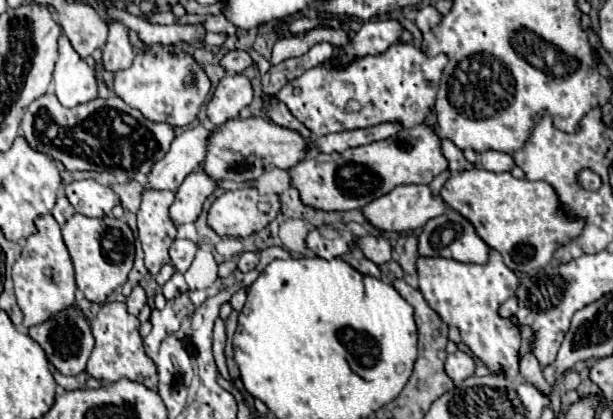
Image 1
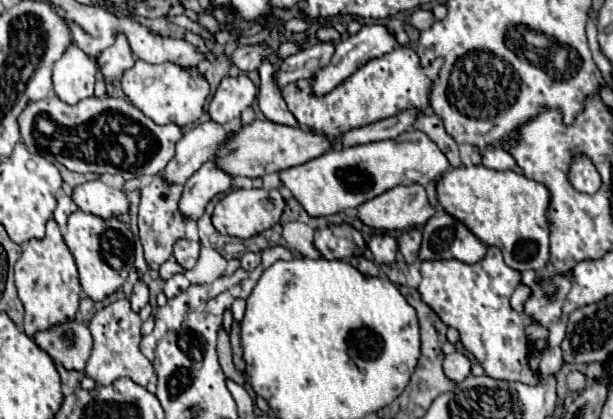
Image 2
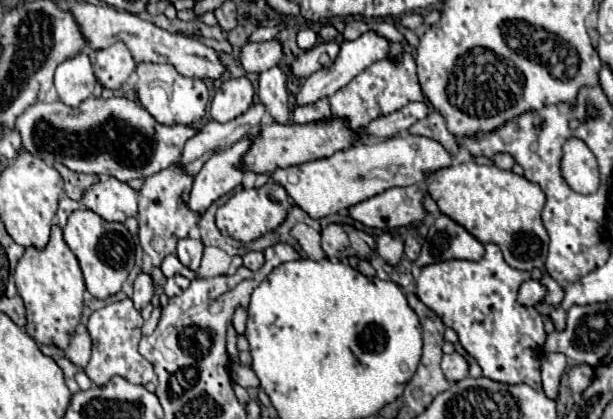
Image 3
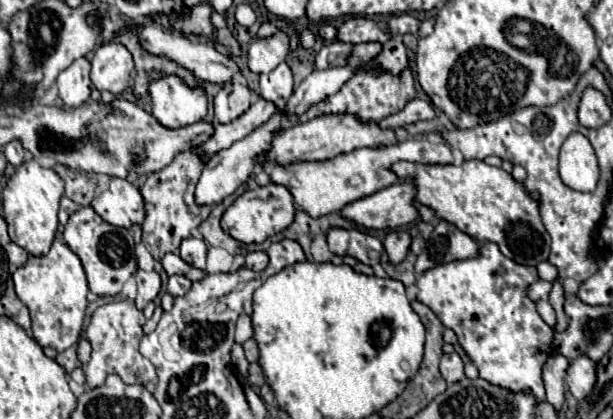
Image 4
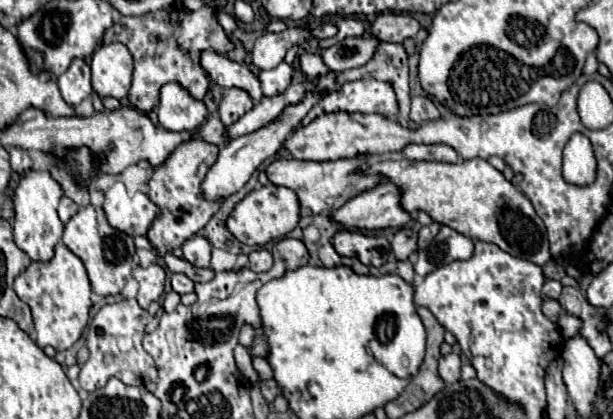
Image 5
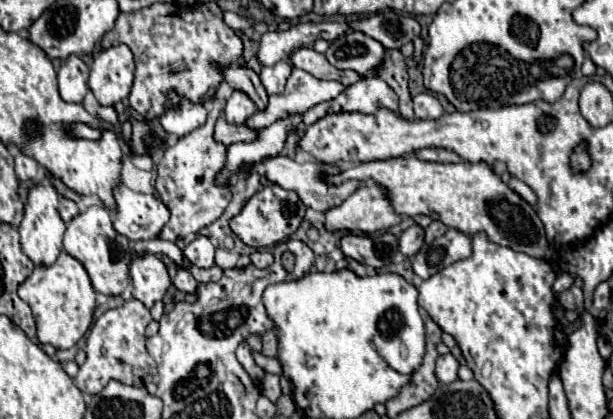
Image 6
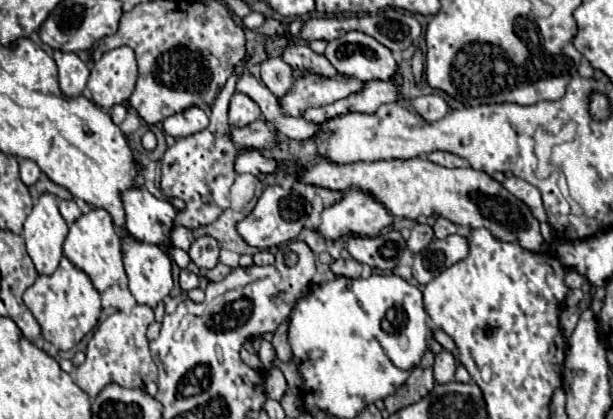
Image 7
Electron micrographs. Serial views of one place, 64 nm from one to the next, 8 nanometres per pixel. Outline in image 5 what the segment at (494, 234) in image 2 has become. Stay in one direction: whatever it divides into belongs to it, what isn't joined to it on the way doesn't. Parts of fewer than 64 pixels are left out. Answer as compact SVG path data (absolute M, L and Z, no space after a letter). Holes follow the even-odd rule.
M382 158L368 164L364 172L380 174L388 182L396 184L400 192L400 206L412 216L422 210L432 220L450 226L468 238L492 242L504 252L522 256L540 266L552 260L546 226L534 212L530 200L516 186L512 186L512 182L502 176L502 172L492 168L482 158L466 160L462 164Z

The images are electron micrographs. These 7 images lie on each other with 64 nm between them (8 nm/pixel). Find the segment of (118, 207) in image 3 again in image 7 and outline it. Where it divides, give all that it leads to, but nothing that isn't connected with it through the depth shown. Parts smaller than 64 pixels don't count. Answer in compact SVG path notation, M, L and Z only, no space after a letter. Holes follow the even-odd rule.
M126 190L122 192L122 202L126 208L126 232L136 240L170 246L172 230L176 220L174 206L156 198L148 190Z

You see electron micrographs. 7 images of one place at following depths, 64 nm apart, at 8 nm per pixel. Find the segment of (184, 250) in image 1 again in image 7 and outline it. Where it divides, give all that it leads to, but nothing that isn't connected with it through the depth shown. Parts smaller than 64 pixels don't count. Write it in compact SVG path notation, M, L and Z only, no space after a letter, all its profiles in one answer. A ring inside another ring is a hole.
M200 236L198 240L194 240L194 244L188 250L192 262L200 268L200 270L210 270L218 264L218 254L220 254L220 244L216 244L216 240L212 240L212 236Z

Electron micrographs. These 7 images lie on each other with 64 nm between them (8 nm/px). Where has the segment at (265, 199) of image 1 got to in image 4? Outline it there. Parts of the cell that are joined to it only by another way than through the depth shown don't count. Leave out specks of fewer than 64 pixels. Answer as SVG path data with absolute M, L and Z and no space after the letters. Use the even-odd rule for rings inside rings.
M268 184L264 188L256 188L256 190L246 190L222 216L222 228L224 232L228 232L234 240L244 242L244 244L260 244L270 236L280 234L282 230L286 230L292 222L294 222L294 200L292 194L288 192L288 188L278 186L278 184Z

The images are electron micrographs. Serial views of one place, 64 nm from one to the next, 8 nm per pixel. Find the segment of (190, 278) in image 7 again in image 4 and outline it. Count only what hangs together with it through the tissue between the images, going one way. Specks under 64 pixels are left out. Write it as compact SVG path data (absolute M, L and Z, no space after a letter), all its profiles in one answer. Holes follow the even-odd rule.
M170 276L168 280L168 292L172 296L184 296L188 294L192 288L192 282L186 276Z

